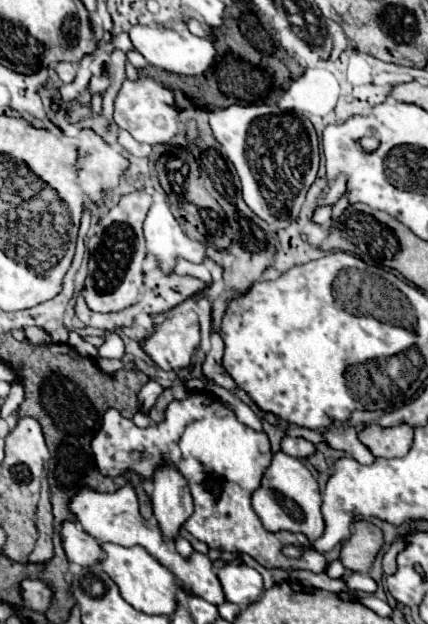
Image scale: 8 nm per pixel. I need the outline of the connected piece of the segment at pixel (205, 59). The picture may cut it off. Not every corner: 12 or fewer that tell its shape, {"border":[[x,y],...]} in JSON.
{"border":[[134,26],[134,48],[156,68],[198,76],[214,60],[210,40],[186,26]]}

